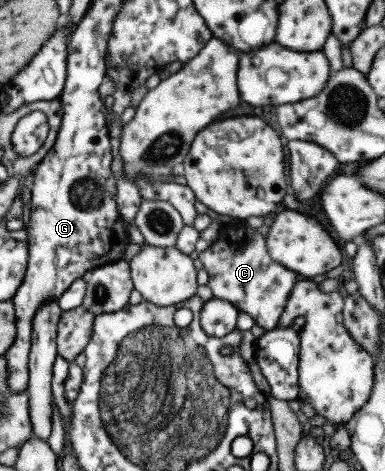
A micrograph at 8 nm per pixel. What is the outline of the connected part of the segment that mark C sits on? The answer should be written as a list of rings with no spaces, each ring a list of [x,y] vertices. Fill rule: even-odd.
[[[245,221],[221,225],[214,243],[199,253],[197,263],[208,273],[208,287],[215,299],[234,305],[239,312],[253,317],[255,323],[265,330],[274,329],[286,308],[292,288],[300,276],[272,260],[268,255],[266,239]]]

